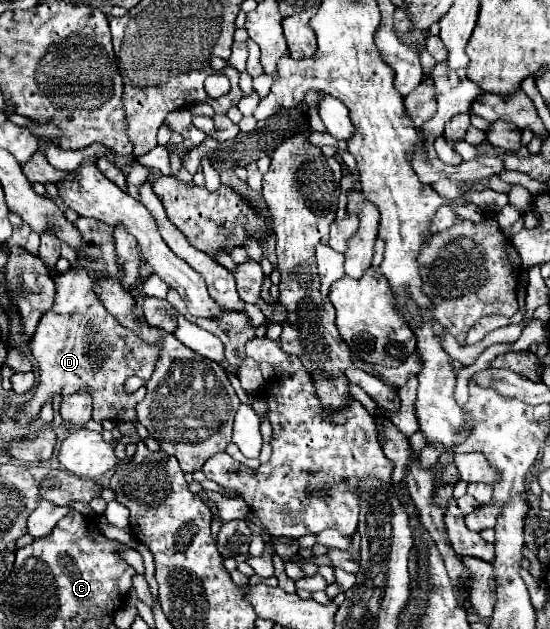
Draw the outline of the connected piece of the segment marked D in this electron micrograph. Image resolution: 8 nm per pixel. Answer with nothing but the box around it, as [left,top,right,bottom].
[16,218,158,426]

